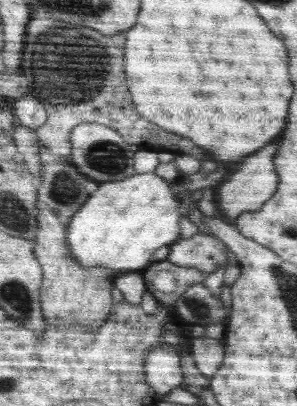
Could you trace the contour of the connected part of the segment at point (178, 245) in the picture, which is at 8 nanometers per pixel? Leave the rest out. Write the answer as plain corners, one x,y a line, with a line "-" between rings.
200,232
189,240
181,238
170,245
166,260
185,268
192,268
205,278
218,270
225,270
229,263
225,242
220,238

